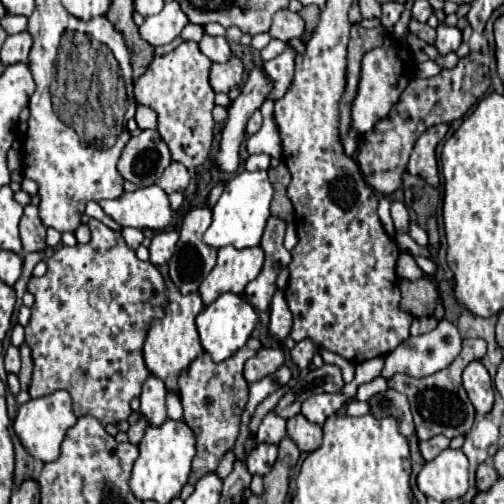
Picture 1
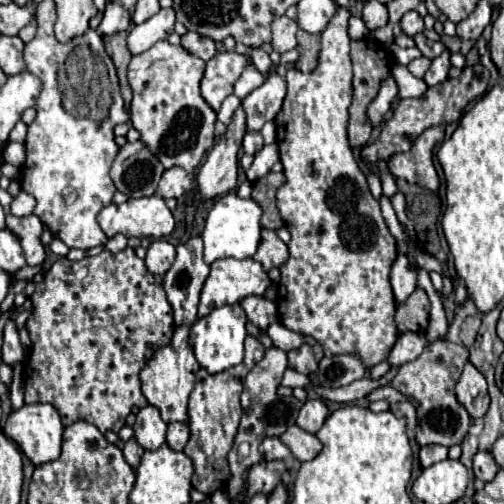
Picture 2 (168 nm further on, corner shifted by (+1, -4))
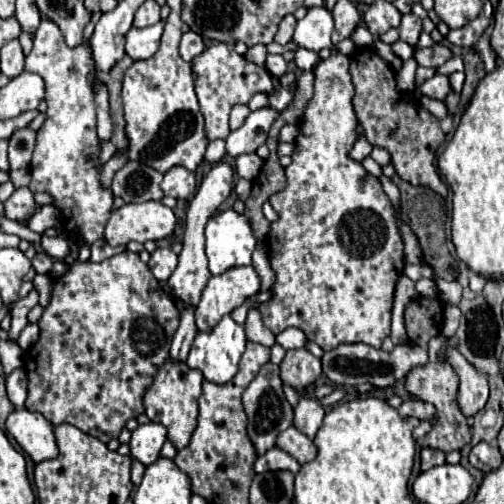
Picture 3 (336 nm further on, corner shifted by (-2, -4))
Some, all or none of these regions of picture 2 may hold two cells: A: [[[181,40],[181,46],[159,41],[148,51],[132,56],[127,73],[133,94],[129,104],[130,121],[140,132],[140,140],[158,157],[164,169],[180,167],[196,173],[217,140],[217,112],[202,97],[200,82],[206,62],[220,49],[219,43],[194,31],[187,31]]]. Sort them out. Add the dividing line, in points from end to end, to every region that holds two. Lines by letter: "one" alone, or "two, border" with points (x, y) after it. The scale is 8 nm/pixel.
A: two, border (180, 46), (199, 56), (205, 62)

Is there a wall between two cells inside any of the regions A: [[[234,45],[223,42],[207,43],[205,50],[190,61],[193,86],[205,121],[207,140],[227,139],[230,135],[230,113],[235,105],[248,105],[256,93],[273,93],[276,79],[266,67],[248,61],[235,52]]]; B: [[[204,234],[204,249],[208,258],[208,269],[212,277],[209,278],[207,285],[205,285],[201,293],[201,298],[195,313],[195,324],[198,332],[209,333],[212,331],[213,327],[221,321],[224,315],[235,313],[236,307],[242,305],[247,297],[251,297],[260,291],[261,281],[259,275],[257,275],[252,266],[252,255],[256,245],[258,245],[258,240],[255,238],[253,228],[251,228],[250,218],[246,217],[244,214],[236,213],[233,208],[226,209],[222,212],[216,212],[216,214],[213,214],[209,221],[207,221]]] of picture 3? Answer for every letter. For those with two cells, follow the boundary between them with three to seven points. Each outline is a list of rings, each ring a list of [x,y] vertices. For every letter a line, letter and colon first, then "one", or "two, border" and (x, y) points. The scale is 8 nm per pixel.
A: one
B: two, border (251, 265), (232, 266), (220, 274), (212, 276)

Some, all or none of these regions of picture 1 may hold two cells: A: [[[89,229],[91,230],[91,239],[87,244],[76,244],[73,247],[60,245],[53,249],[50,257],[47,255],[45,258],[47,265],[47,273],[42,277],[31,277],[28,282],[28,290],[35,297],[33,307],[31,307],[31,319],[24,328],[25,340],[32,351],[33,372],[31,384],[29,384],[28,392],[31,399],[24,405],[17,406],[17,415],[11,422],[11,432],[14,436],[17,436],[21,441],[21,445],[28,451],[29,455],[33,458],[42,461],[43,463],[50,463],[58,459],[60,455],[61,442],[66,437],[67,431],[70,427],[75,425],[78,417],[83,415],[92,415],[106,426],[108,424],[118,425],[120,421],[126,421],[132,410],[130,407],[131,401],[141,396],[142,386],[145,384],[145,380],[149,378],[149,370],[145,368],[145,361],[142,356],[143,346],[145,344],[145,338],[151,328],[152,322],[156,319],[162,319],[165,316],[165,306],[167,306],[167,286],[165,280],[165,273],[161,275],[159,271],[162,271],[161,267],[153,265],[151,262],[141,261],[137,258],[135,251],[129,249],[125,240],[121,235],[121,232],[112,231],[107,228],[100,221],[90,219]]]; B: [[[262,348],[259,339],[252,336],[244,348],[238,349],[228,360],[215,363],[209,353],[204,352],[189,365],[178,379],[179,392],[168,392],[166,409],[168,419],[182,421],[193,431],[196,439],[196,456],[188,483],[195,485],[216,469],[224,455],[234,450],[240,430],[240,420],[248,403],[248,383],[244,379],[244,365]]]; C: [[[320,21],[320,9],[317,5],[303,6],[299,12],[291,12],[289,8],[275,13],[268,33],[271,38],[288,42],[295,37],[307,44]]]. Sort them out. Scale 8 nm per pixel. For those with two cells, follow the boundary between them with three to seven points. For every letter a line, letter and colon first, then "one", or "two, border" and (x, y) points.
A: two, border (31, 398), (49, 394), (59, 389), (64, 390), (71, 399), (72, 412), (77, 417)
B: two, border (178, 394), (177, 397), (180, 401), (184, 421)
C: two, border (298, 12), (297, 14), (304, 23), (301, 37)

